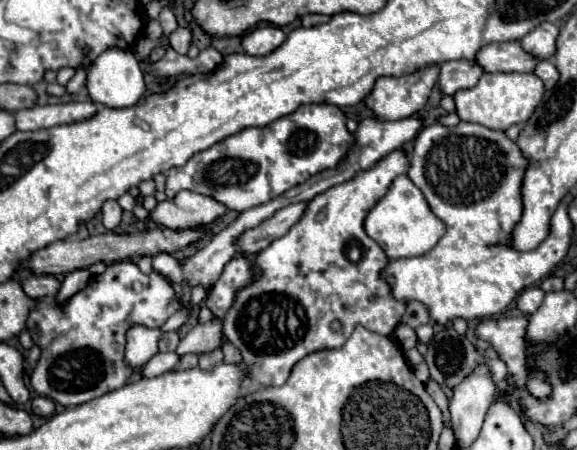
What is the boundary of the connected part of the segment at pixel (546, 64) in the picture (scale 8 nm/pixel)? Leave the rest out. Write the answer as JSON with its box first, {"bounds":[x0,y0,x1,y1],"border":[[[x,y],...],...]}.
{"bounds":[534,60,560,90],"border":[[[540,60],[540,64],[536,66],[534,74],[544,82],[544,86],[546,86],[548,90],[558,82],[558,76],[560,76],[552,60]]]}

